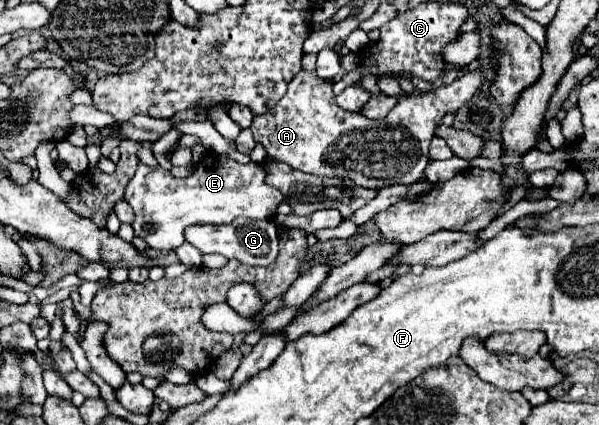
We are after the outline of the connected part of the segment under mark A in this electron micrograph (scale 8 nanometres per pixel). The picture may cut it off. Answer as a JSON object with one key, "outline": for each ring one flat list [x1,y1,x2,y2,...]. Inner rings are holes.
{"outline":[[482,68,466,72,452,84,440,86,432,92,404,96,398,100,388,120,370,120,366,116,344,112,334,100,332,86,316,74,302,70,292,78,288,92,270,112,254,116,250,130,254,140,260,142,268,156,278,162,314,176,348,178,358,186,382,190,422,178,428,164,428,144,440,128,442,118,446,114,456,114,478,92,482,82]]}

